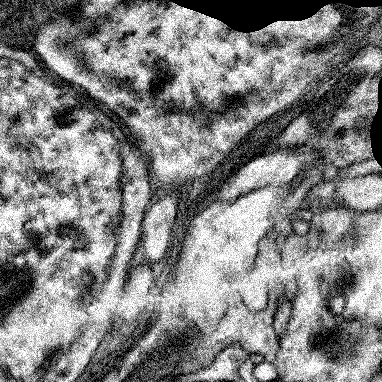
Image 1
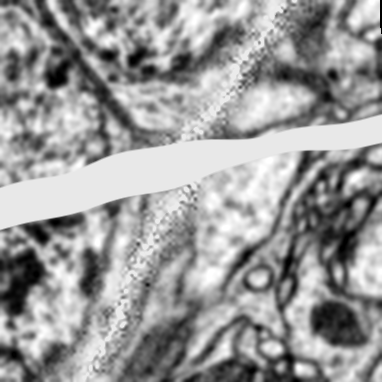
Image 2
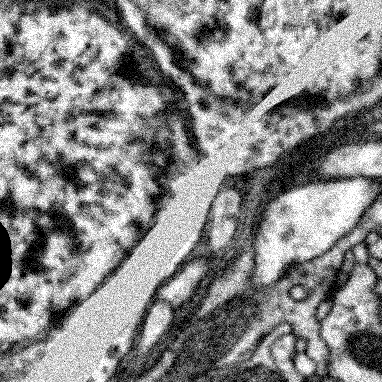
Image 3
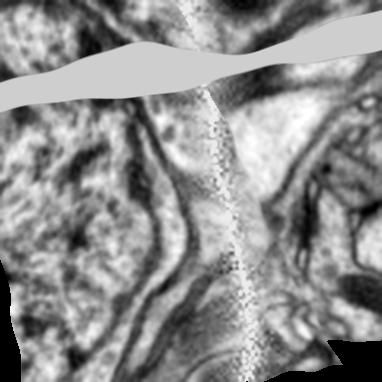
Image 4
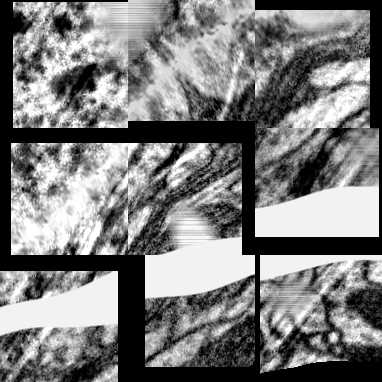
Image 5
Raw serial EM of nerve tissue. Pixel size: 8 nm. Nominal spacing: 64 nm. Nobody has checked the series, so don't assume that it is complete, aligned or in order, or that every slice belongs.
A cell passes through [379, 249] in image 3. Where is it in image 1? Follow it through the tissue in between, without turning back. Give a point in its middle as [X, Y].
[295, 248]

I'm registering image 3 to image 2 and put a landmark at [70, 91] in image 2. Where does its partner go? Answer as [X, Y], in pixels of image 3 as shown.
[137, 90]

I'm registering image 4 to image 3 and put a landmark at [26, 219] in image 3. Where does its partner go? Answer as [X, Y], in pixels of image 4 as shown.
[40, 284]

